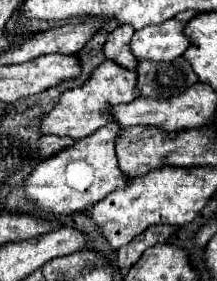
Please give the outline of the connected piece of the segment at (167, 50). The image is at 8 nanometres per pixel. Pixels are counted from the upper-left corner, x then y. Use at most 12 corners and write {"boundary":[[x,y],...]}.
{"boundary":[[170,19],[138,29],[130,49],[138,61],[182,57],[186,25]]}

